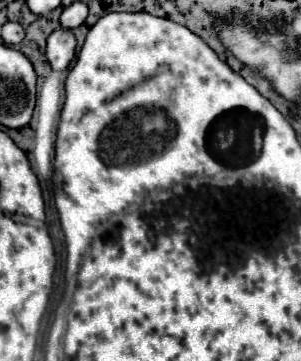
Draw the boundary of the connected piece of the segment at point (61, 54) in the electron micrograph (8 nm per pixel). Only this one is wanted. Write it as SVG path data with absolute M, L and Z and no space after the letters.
M59 28L47 38L47 60L53 70L65 70L75 56L75 36L71 30Z

